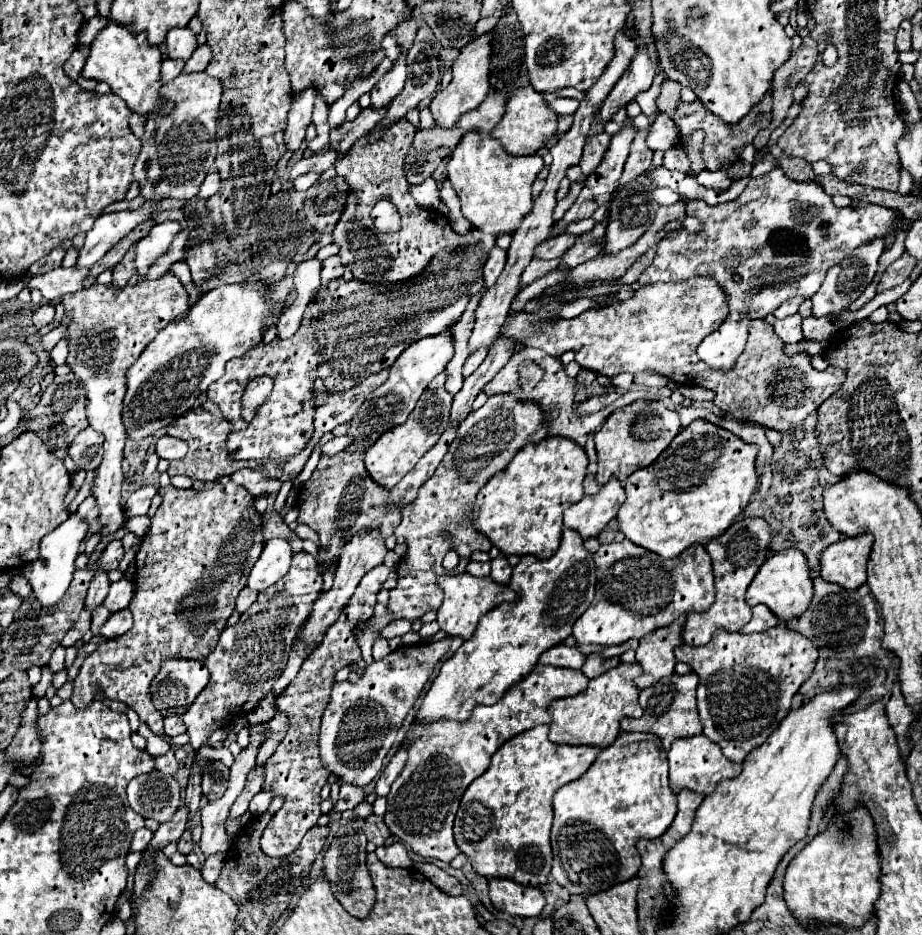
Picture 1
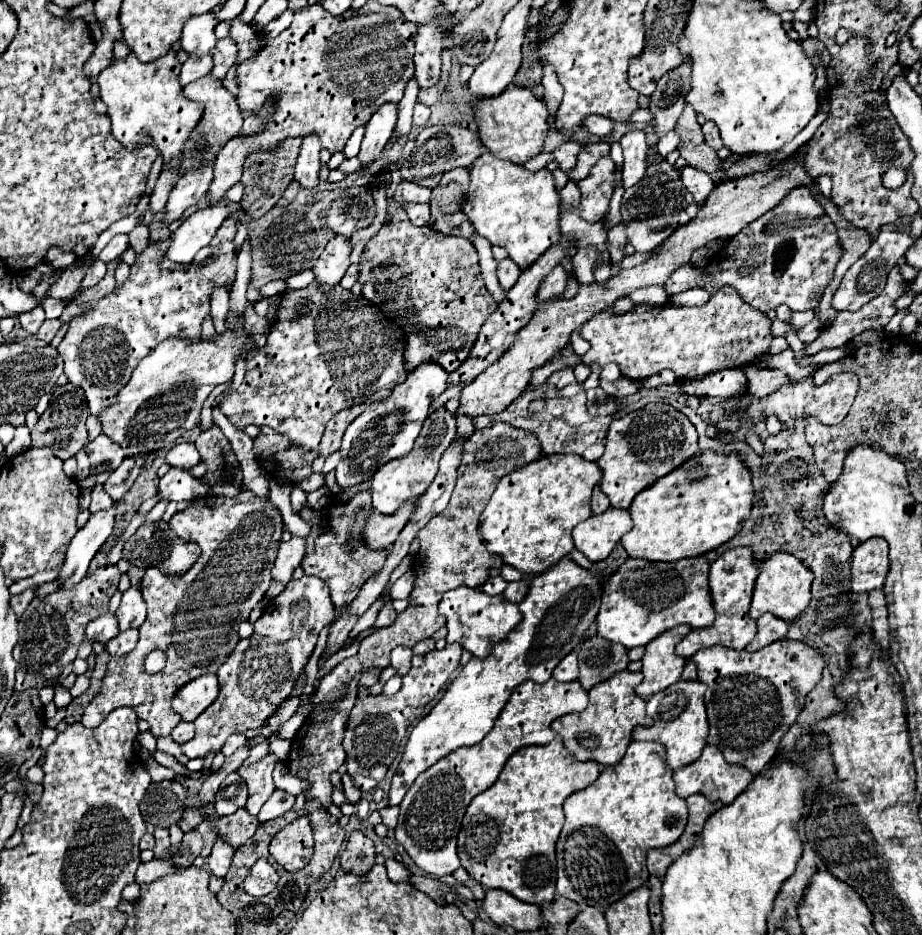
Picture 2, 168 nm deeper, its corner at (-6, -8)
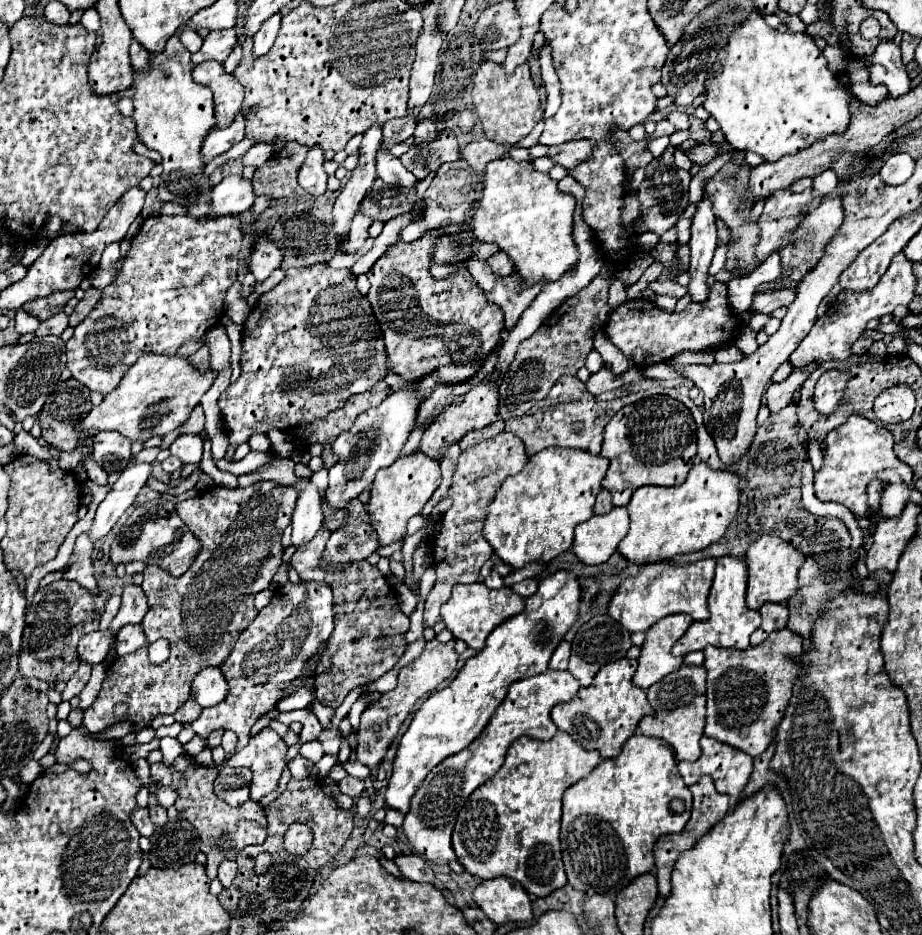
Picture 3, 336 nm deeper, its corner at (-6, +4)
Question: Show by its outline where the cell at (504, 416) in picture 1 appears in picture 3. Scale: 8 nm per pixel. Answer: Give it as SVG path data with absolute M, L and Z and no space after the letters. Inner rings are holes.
M501 432L493 440L481 442L459 456L459 464L453 476L453 486L449 490L449 498L453 506L443 516L443 532L433 536L433 558L437 568L437 584L425 600L425 626L435 626L441 622L441 606L449 600L451 588L455 584L475 582L481 566L491 558L493 548L483 538L483 522L487 518L487 508L495 498L495 492L501 488L507 476L513 476L523 470L527 464L525 446L517 436L509 432Z

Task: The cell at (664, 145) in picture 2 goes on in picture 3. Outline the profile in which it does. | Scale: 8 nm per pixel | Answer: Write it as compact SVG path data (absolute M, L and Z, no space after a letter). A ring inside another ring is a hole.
M673 110L673 112L667 116L667 120L669 120L675 128L679 128L679 130L687 130L687 128L689 128L689 116L687 116L685 112Z

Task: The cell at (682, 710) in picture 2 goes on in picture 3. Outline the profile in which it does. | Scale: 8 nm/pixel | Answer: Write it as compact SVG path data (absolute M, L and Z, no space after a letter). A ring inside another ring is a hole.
M683 664L677 672L671 672L669 676L665 676L665 680L659 680L657 684L653 684L647 690L647 698L649 698L651 708L655 710L655 716L643 718L639 722L639 732L643 736L665 740L673 748L677 760L695 762L701 756L699 740L703 736L705 716L707 716L705 690L707 690L705 688L705 668Z

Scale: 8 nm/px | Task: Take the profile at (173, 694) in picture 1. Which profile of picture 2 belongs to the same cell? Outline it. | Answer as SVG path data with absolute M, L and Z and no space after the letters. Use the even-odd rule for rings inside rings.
M199 676L181 686L171 700L171 708L185 720L193 722L219 694L217 676Z

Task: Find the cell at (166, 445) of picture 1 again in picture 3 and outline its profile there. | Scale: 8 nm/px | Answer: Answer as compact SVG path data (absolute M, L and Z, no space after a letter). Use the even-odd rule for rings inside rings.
M197 434L179 436L171 444L171 454L185 464L199 464L203 458L203 440Z

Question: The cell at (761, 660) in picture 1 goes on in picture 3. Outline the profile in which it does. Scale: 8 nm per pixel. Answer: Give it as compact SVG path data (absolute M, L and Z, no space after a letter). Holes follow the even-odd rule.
M789 628L773 632L759 646L747 650L705 648L707 670L707 724L705 736L743 750L749 756L759 756L771 744L775 726L785 714L791 698L793 680L801 672L795 662L803 654L803 638Z

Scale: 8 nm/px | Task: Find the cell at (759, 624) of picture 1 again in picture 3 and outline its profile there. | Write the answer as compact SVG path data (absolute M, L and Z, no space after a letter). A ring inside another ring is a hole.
M767 602L765 606L761 606L761 616L763 622L761 626L751 634L751 644L761 644L771 632L785 628L787 620L789 620L789 610L785 604L775 604L775 602Z

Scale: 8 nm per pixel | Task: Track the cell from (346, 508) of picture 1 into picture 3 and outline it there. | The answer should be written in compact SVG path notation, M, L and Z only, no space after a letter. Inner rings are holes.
M321 528L317 536L301 546L293 558L291 566L299 574L303 582L323 582L333 590L333 610L335 610L335 630L333 636L327 642L327 650L319 660L317 666L317 676L315 676L315 698L323 706L339 708L345 696L359 688L365 686L367 682L373 682L381 678L385 672L389 672L397 660L403 656L407 640L393 640L393 642L379 642L379 638L393 638L393 636L403 636L409 630L409 618L397 610L389 614L377 614L381 612L383 606L393 606L395 592L383 578L383 574L377 570L377 566L367 564L361 560L361 564L349 564L349 568L341 572L321 572L319 568L319 558L321 552L325 550L325 542L329 540L331 532L327 528ZM369 626L379 626L379 628L369 628Z

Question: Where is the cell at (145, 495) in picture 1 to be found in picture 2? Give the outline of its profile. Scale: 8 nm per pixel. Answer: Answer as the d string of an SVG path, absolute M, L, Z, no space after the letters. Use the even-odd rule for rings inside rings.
M171 468L159 480L159 488L157 488L159 500L175 500L175 502L195 500L205 494L207 494L207 486L199 484L199 480L193 478L189 472L177 470L177 468Z

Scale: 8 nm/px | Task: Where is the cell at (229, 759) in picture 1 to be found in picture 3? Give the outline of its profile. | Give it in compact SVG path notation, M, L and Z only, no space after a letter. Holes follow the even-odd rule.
M177 756L173 762L173 768L181 774L179 786L177 786L177 802L175 808L179 810L179 818L189 820L195 830L199 832L199 840L201 840L201 852L207 856L207 876L211 880L217 878L217 868L223 860L237 860L237 856L241 854L241 850L249 844L263 844L267 838L267 820L265 820L265 812L263 806L259 802L245 802L239 808L231 808L229 804L225 804L221 798L217 798L214 793L213 784L219 774L217 768L205 768L205 766L197 766L193 764L187 756Z

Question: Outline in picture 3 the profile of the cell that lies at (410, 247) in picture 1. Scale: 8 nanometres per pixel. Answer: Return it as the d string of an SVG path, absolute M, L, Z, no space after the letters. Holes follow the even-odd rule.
M429 232L411 244L397 242L397 246L389 248L367 272L371 282L371 290L367 298L381 324L387 364L391 372L399 374L405 382L417 382L427 374L437 372L439 384L459 384L469 380L473 374L477 374L481 370L481 364L499 346L501 332L505 328L503 312L501 308L485 300L485 292L481 292L479 284L463 266L445 280L435 280L431 276L429 264L431 264L431 256L433 256L431 252L435 242L437 242L437 236Z

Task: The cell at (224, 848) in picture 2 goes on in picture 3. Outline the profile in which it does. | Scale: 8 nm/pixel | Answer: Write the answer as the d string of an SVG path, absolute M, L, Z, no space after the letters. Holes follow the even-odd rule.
M227 860L225 864L221 864L221 868L219 868L219 880L221 880L223 888L229 888L233 884L235 876L237 876L237 864L235 862Z

